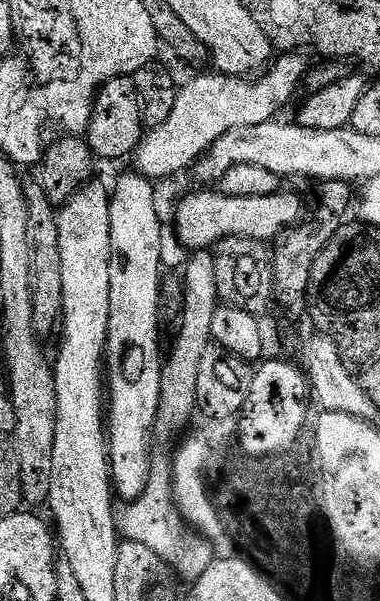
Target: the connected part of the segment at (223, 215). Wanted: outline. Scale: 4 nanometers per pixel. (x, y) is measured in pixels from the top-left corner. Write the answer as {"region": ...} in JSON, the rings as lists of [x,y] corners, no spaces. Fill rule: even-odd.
{"region":[[[220,190],[194,192],[178,204],[172,228],[189,250],[210,250],[221,240],[243,236],[249,240],[272,242],[286,228],[303,219],[302,200],[294,192],[279,190],[271,196],[225,196]]]}

